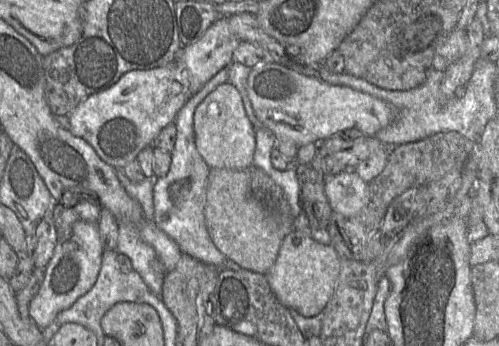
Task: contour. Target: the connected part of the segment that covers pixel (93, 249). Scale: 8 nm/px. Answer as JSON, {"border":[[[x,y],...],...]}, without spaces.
{"border":[[[78,220],[71,237],[57,243],[52,259],[45,268],[43,283],[29,305],[31,320],[41,329],[53,323],[58,314],[72,306],[95,284],[102,263],[103,246],[97,224]]]}

